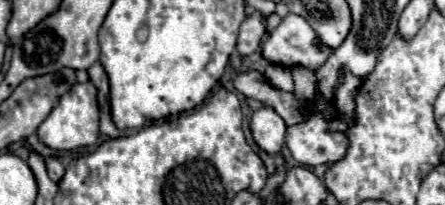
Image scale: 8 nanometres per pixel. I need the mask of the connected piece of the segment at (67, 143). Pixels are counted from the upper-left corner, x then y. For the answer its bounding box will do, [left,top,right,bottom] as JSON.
[36,81,100,151]

